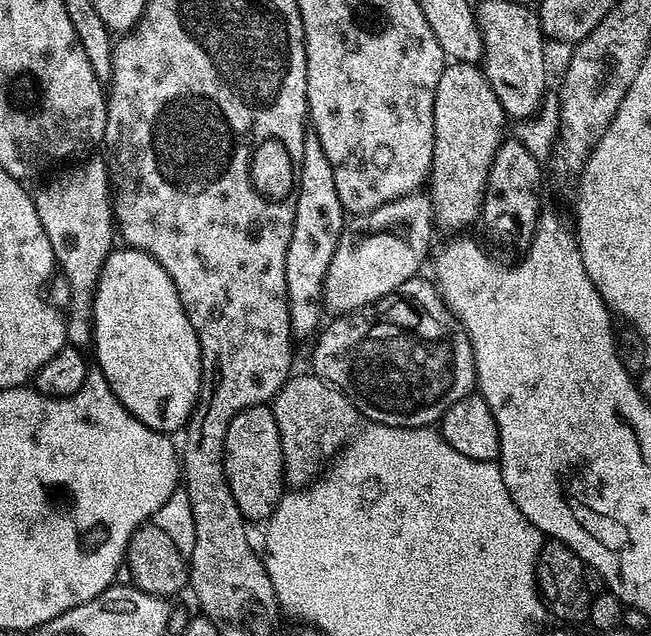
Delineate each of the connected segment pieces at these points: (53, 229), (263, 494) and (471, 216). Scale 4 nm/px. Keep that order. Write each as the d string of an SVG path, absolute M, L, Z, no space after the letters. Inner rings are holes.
M88 160L81 168L62 173L57 180L34 192L34 199L42 230L46 230L46 238L50 238L53 259L69 286L65 341L73 348L84 350L94 340L92 301L101 268L114 246L114 217L105 161Z
M271 407L248 408L242 414L238 414L234 418L234 422L230 422L230 430L226 430L226 438L224 439L224 473L230 486L230 494L234 496L234 502L241 515L244 516L245 521L261 520L261 522L264 522L275 512L280 505L280 497L286 491L284 472L286 473L286 465L282 454L282 446L280 445L278 426L274 422Z
M452 62L444 67L434 94L434 154L432 171L428 173L426 181L426 195L432 202L432 219L437 229L445 228L448 232L456 232L481 219L484 191L488 185L490 166L502 143L500 127L504 120L506 121L505 110L494 94L491 82L476 64Z

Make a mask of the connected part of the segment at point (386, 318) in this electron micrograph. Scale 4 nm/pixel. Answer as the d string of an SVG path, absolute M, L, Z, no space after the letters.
M413 278L406 281L401 288L397 288L389 296L383 296L381 300L375 300L373 304L363 304L361 308L353 308L343 314L337 315L333 319L336 321L324 333L321 331L315 337L315 340L317 339L316 349L312 352L311 371L319 380L332 385L333 388L343 393L345 397L353 396L354 399L361 400L362 403L369 404L372 408L377 408L380 411L377 416L374 416L375 423L377 424L389 424L395 428L427 428L435 425L440 417L444 415L445 410L450 406L454 406L454 402L458 402L463 396L469 395L478 384L473 340L466 329L464 329L460 316L449 307L445 297L442 295L441 289L433 281L432 285L430 281L420 279Z

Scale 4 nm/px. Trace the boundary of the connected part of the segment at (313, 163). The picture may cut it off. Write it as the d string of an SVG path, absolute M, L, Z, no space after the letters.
M305 131L302 170L298 186L298 206L294 210L292 241L286 250L288 309L292 319L292 331L297 337L308 335L311 337L317 331L316 304L318 308L318 301L323 291L324 274L328 269L336 243L345 231L344 219L346 219L346 213L338 198L338 186L334 186L334 174L322 150L322 142L316 131Z

